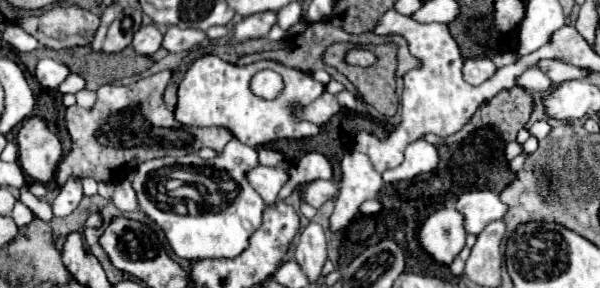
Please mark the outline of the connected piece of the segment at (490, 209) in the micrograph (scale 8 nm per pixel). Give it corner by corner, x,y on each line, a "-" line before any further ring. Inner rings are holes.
472,190
462,194
456,202
456,208
466,216
464,228
468,234
480,234
486,224
502,220
508,212
500,196
490,190

